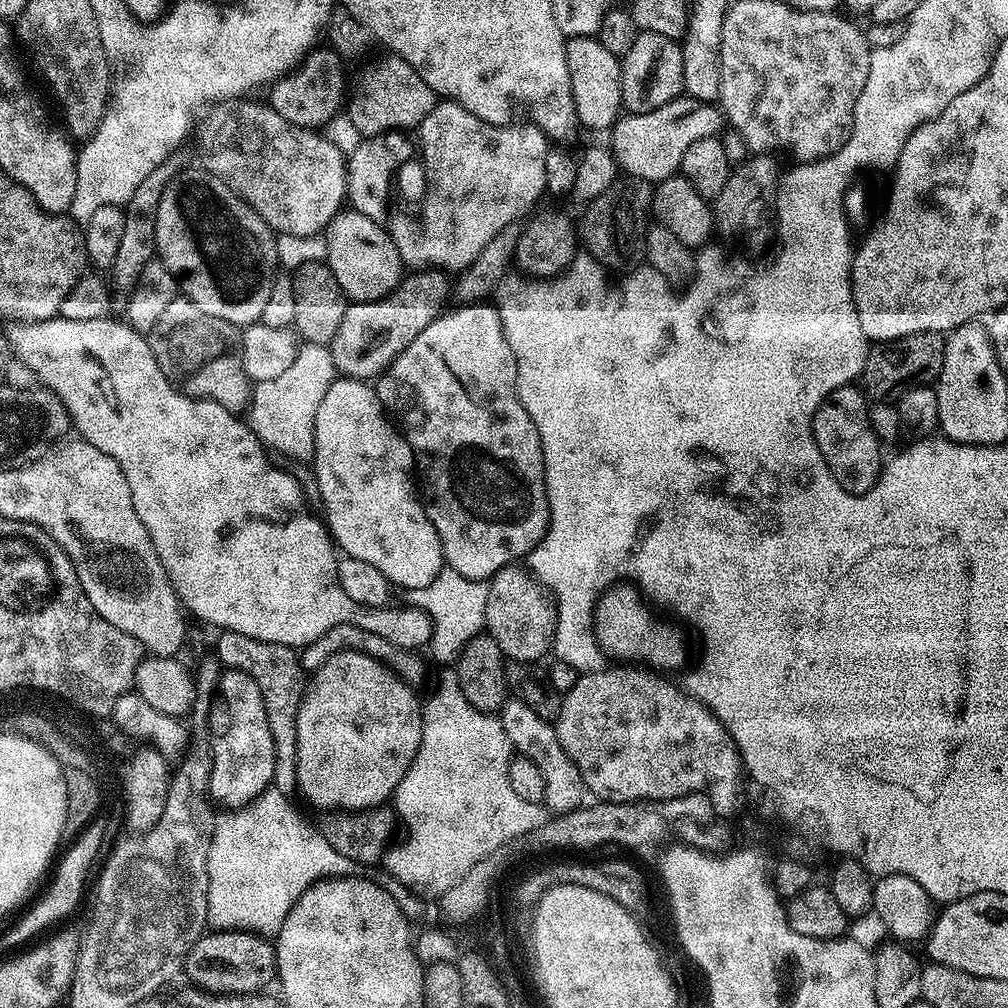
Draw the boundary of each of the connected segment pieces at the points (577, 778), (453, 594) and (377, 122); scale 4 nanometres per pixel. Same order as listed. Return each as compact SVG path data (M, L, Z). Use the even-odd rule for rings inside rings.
M509 698L505 700L504 707L498 713L502 722L502 730L506 730L506 738L510 738L513 749L519 755L530 758L534 766L538 766L540 777L544 783L543 803L549 813L559 814L574 811L585 803L586 789L582 782L582 774L578 766L566 754L562 742L558 738L555 727L549 721L538 718L530 706L526 706L522 701Z
M446 566L429 586L401 591L401 603L405 607L421 609L431 618L432 636L428 650L436 661L441 664L455 663L461 649L483 631L488 585L487 581L468 579Z
M384 54L381 60L376 60L373 64L368 64L364 68L364 73L356 80L356 85L351 85L350 95L346 100L346 114L350 118L353 129L359 132L364 138L380 138L384 132L392 132L395 128L419 129L421 122L426 118L430 110L434 110L438 103L436 93L429 92L426 82L409 64L400 56Z

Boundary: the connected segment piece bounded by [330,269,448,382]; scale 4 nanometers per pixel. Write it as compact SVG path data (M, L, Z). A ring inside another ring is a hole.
M439 269L418 270L408 275L391 295L369 304L352 302L345 307L342 322L338 322L338 334L334 334L330 345L334 366L341 377L365 382L379 377L441 315L448 296L447 275Z

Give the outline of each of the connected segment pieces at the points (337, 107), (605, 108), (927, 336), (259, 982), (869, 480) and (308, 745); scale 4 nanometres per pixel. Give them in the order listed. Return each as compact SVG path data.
M323 46L312 50L301 60L287 76L281 76L279 80L271 85L272 100L270 99L270 107L278 114L282 114L282 118L286 118L292 124L299 124L301 128L311 128L320 130L327 125L328 121L333 120L341 111L342 105L346 100L346 84L344 88L344 68L342 58L331 47Z
M573 36L566 43L566 66L570 70L570 86L574 94L576 119L581 125L588 128L611 129L622 112L620 103L620 66L621 61L595 36Z
M915 332L897 340L881 340L873 343L862 357L862 388L873 401L884 402L892 396L899 398L911 388L922 388L939 380L944 365L943 332Z
M212 930L189 950L183 971L197 989L209 994L256 994L277 979L276 950L251 930Z
M845 386L825 396L812 415L812 433L818 442L820 458L826 462L836 481L852 496L869 492L880 479L882 471L882 443L871 428L870 408L868 404L864 405L863 399L865 397L859 387Z
M341 650L327 660L321 668L311 673L307 681L304 696L300 699L300 709L296 715L296 788L304 794L308 794L316 800L318 807L326 808L356 808L352 810L368 810L382 803L395 793L396 787L402 782L406 770L414 762L418 754L418 746L422 742L422 726L424 725L424 713L421 701L416 701L416 696L411 692L409 685L401 680L395 672L386 664L380 663L372 656L361 652L345 652Z

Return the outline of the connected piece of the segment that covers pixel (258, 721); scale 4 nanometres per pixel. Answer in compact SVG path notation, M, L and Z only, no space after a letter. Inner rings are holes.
M225 671L217 679L214 692L215 695L220 695L220 700L211 701L208 716L213 762L209 782L211 799L217 805L219 803L228 805L226 806L228 808L243 807L268 791L276 774L276 751L274 738L270 734L270 722L266 722L266 702L262 702L262 690L258 690L258 682L254 682L254 678L250 678L248 672Z

